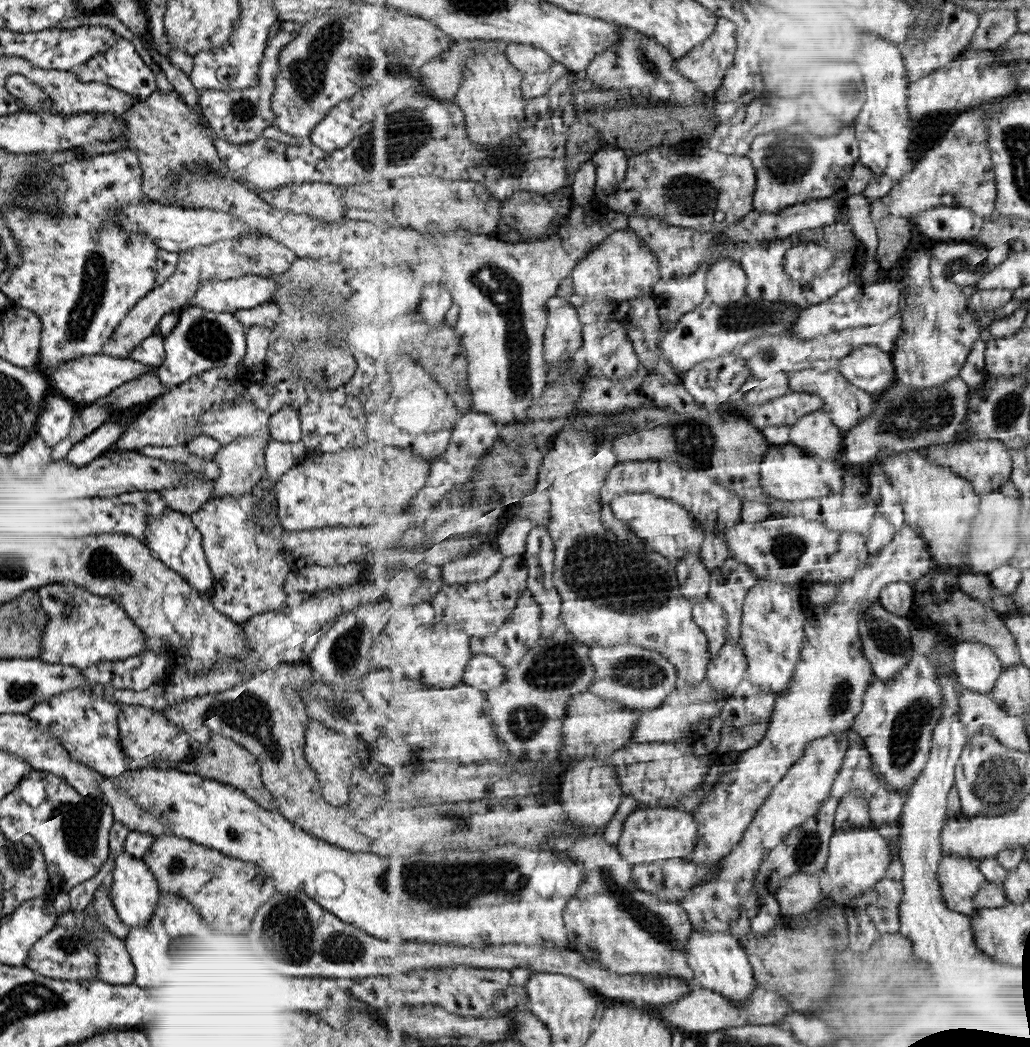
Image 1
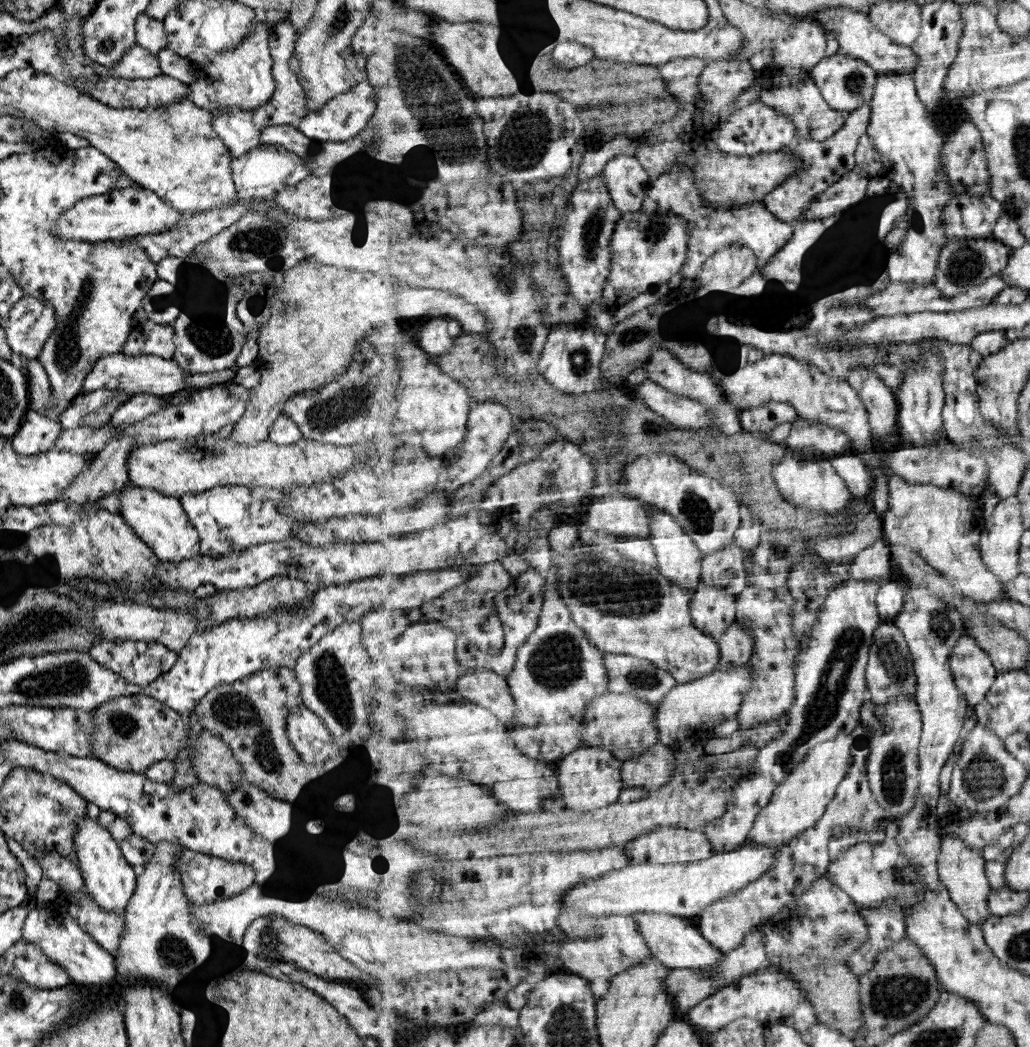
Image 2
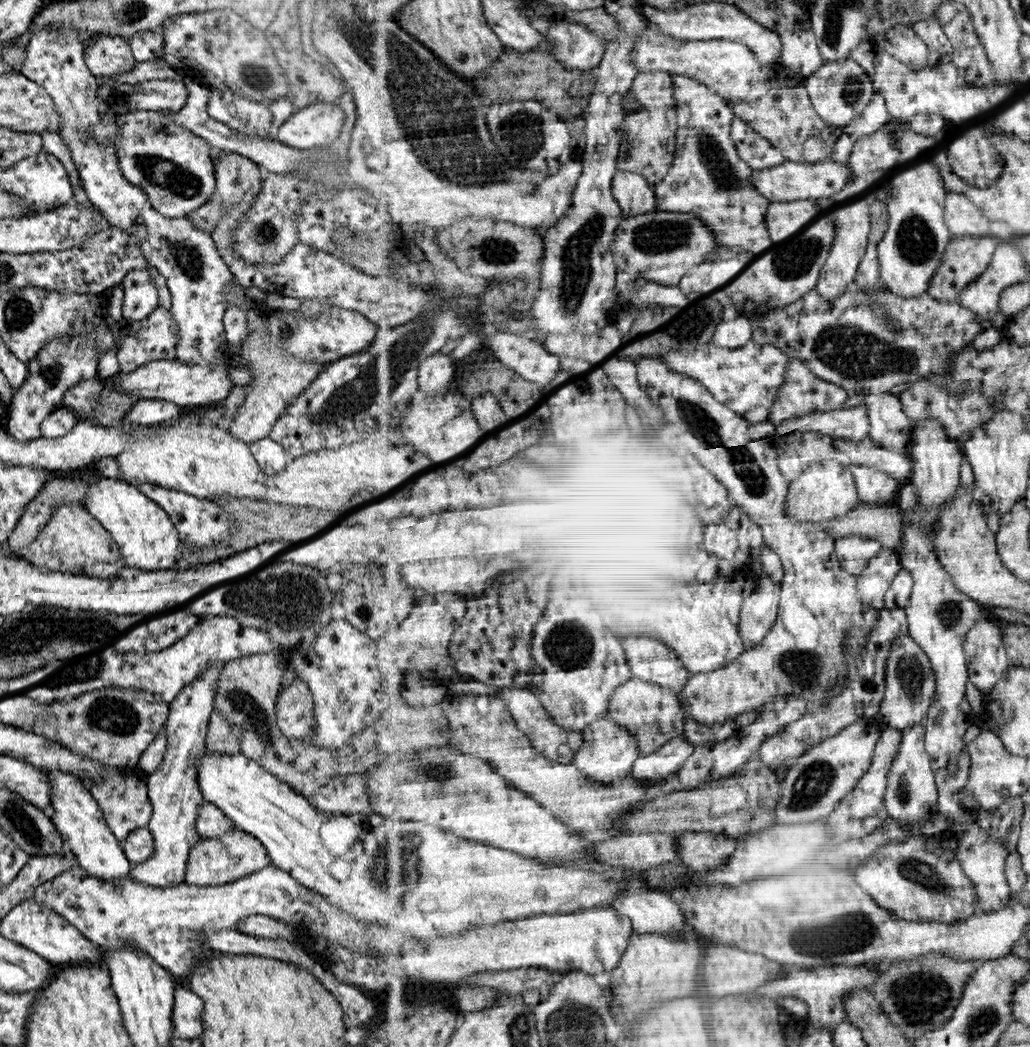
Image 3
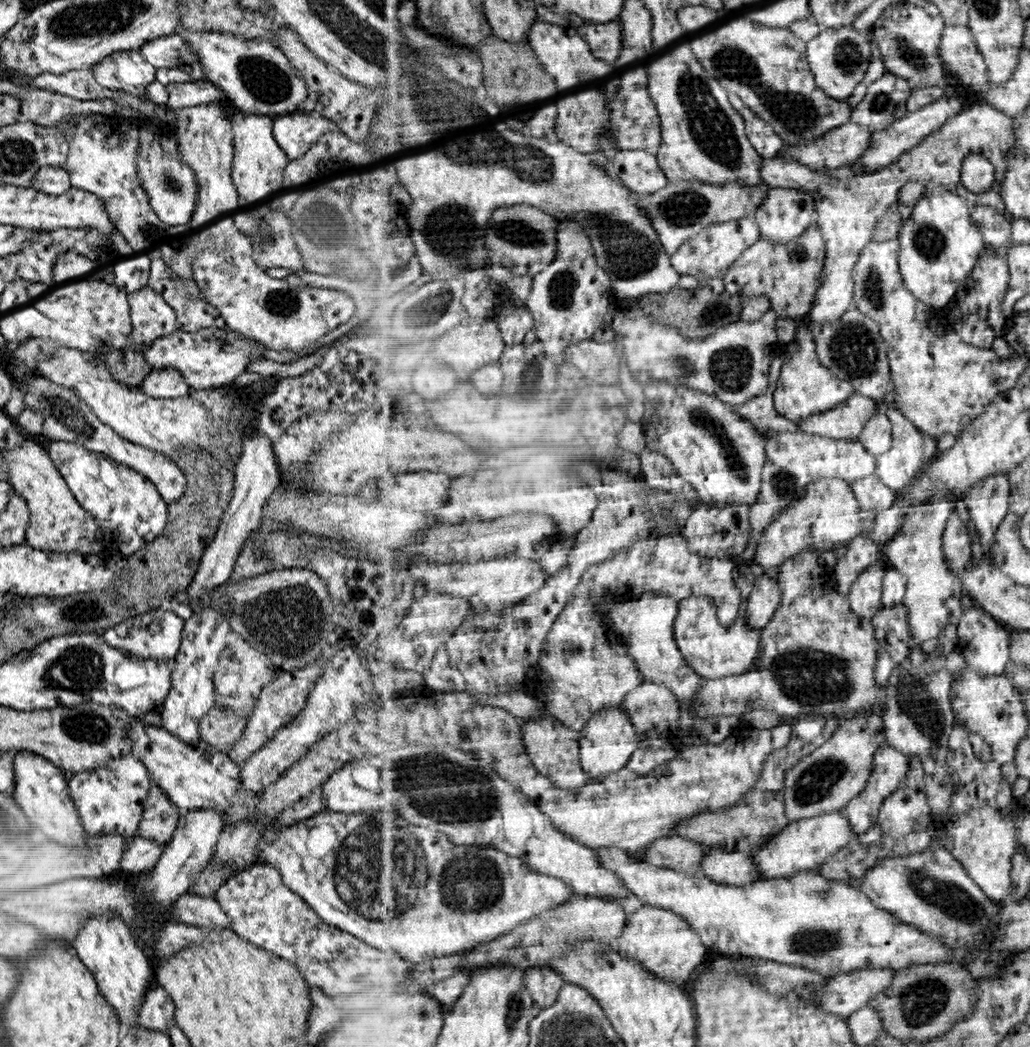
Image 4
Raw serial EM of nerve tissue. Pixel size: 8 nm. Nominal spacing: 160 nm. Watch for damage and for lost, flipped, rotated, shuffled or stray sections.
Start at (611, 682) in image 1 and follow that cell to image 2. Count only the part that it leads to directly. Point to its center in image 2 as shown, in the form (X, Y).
(628, 674)

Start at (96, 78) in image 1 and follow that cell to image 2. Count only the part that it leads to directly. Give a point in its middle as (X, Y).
(136, 64)

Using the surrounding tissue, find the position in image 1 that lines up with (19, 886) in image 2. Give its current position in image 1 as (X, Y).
(27, 881)

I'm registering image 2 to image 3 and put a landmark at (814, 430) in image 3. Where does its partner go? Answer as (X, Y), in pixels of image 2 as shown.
(807, 437)

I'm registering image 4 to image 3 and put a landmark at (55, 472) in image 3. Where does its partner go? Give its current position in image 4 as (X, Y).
(56, 453)

